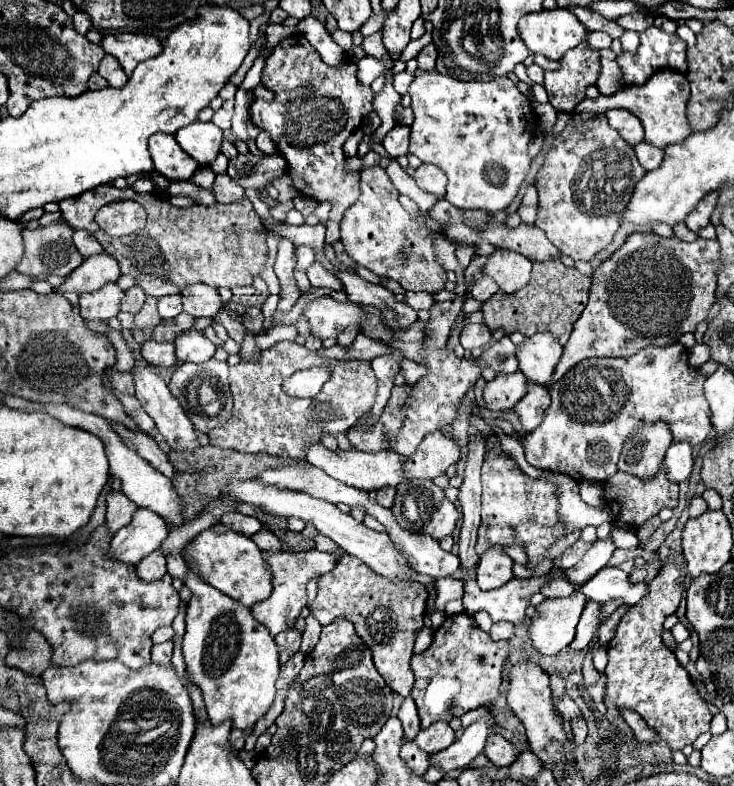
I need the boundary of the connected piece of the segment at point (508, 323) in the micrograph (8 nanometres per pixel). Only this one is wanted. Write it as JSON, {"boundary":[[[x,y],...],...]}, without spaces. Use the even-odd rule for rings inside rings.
{"boundary":[[[536,262],[532,268],[532,278],[528,286],[514,294],[496,292],[490,300],[484,302],[482,314],[490,330],[502,328],[506,334],[522,332],[524,336],[534,336],[538,332],[552,332],[560,338],[566,332],[572,332],[574,322],[584,312],[588,302],[588,276],[580,274],[576,268],[566,268],[558,262]]]}

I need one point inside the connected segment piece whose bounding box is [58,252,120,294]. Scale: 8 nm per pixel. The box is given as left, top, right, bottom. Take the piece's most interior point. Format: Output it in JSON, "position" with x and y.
{"position":[95,272]}

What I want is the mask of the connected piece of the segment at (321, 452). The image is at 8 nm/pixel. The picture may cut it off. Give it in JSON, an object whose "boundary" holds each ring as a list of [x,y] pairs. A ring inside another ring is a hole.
{"boundary":[[[320,442],[312,444],[308,454],[306,454],[306,460],[312,464],[312,466],[318,466],[320,470],[324,470],[328,476],[332,476],[334,480],[340,480],[352,488],[358,488],[358,490],[366,490],[366,492],[378,492],[380,488],[388,488],[388,486],[398,486],[400,482],[404,482],[404,472],[402,472],[402,462],[404,462],[404,456],[396,454],[394,450],[382,450],[382,452],[360,452],[360,450],[350,450],[350,452],[332,452],[332,450],[326,450]]]}

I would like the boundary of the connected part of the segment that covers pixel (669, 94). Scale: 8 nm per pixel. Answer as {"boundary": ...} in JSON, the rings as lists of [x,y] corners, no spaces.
{"boundary":[[[658,70],[648,78],[646,84],[640,84],[640,86],[634,84],[634,86],[620,90],[618,94],[598,96],[596,100],[584,98],[578,104],[578,110],[574,110],[574,112],[584,114],[584,118],[592,118],[598,114],[606,114],[612,108],[626,108],[634,116],[640,118],[640,122],[646,130],[646,142],[650,142],[658,148],[666,148],[670,144],[682,142],[688,134],[691,134],[691,128],[688,128],[688,122],[686,122],[686,102],[688,102],[686,76],[676,70]]]}

